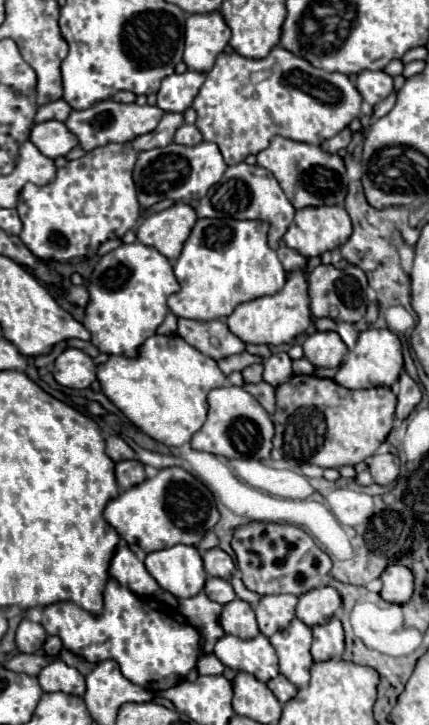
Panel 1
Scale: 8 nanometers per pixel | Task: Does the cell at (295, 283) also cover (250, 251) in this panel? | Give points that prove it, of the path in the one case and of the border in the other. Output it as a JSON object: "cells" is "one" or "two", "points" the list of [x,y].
{"cells":"two","points":[[225,320],[240,304],[260,298],[260,296],[277,294],[286,283],[287,274]]}

